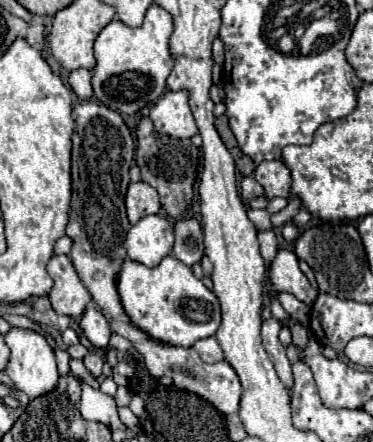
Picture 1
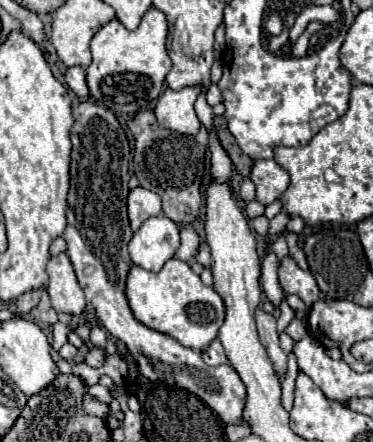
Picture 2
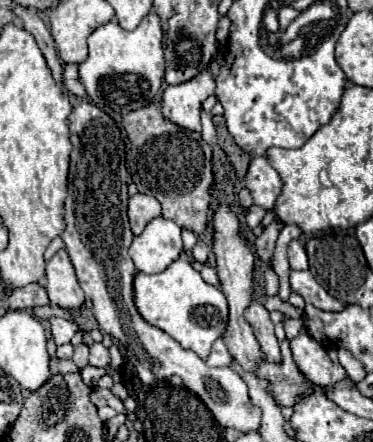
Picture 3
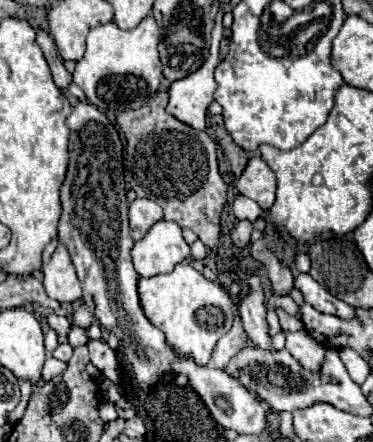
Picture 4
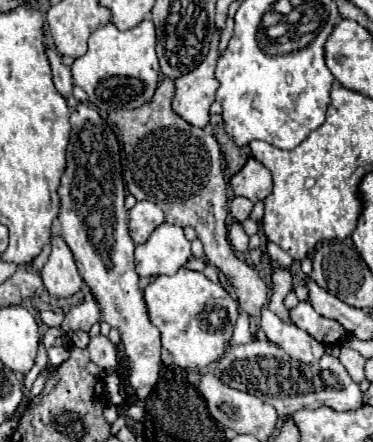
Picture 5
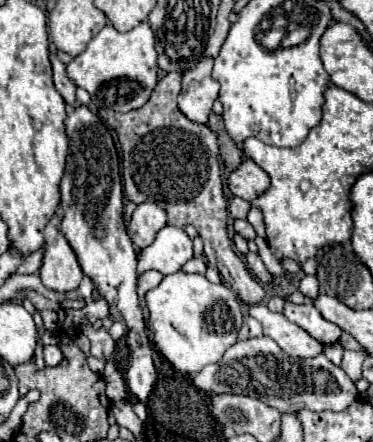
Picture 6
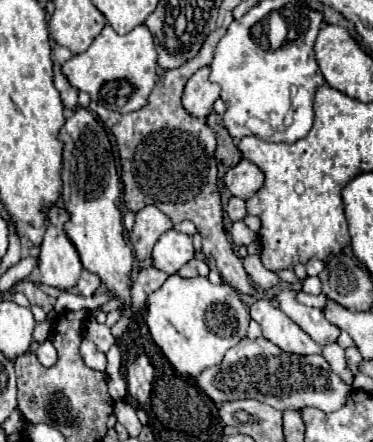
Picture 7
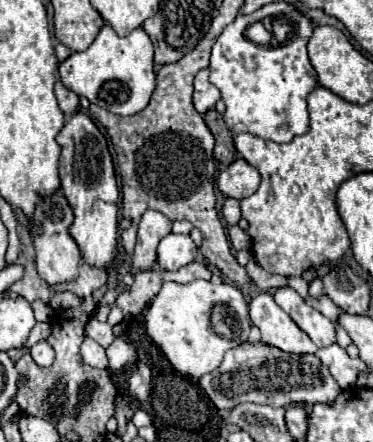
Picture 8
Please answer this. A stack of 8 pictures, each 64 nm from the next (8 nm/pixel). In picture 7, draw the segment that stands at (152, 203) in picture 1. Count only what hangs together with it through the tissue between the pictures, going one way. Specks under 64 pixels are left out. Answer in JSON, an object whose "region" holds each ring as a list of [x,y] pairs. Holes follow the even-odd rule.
{"region":[[[146,206],[136,212],[136,224],[130,232],[130,244],[134,246],[134,256],[138,262],[150,260],[156,240],[172,228],[172,222],[156,206]]]}

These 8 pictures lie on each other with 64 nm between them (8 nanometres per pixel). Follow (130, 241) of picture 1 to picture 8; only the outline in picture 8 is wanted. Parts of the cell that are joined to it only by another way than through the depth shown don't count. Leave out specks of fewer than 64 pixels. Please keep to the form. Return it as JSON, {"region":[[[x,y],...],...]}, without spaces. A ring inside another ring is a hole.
{"region":[[[168,234],[162,238],[158,246],[158,264],[164,270],[178,270],[194,262],[196,256],[198,256],[196,244],[190,240],[190,236],[184,234]]]}

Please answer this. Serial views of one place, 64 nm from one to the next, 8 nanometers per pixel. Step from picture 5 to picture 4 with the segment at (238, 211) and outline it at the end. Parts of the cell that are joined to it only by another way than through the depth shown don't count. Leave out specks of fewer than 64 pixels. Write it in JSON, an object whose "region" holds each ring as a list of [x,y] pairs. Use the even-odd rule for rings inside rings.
{"region":[[[242,194],[236,196],[236,200],[232,204],[232,210],[234,210],[234,216],[238,220],[252,220],[254,222],[254,220],[258,220],[262,216],[262,208],[254,200],[250,200],[250,198],[242,196]]]}

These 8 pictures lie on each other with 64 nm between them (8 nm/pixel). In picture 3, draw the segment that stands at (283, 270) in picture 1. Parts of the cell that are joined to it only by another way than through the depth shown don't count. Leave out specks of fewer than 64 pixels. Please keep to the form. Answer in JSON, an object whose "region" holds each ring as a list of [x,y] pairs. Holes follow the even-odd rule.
{"region":[[[292,270],[290,272],[290,288],[294,292],[298,292],[306,304],[312,304],[320,310],[326,310],[326,312],[338,312],[338,310],[344,310],[346,306],[336,300],[334,296],[330,296],[316,280],[310,272],[296,272]]]}

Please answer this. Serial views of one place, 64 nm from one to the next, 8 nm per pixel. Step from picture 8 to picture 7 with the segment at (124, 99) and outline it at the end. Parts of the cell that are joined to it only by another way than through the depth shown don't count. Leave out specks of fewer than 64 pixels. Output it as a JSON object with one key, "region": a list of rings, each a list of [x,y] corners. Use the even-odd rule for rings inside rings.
{"region":[[[106,24],[86,52],[76,54],[62,64],[62,72],[68,82],[76,90],[86,92],[92,102],[120,114],[136,112],[148,102],[156,84],[156,48],[152,34],[146,26],[136,26],[132,32],[120,36],[110,24]]]}

